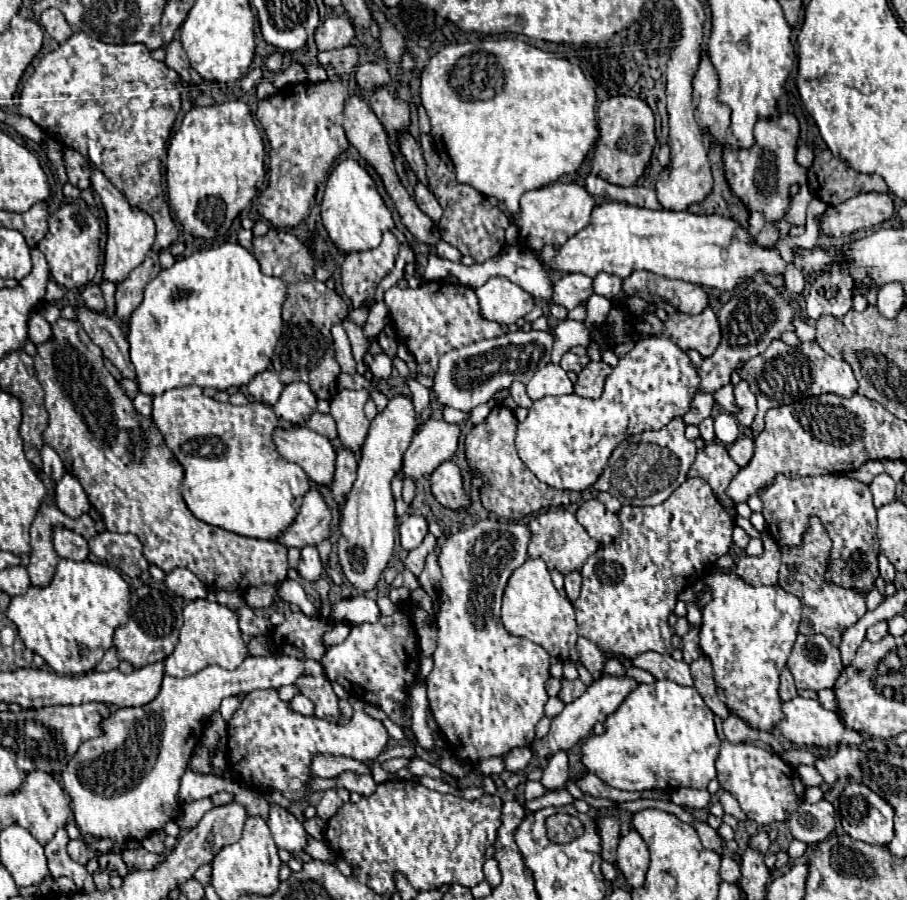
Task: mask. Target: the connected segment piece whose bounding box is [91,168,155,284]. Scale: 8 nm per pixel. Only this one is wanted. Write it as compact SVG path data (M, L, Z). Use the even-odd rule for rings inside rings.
M91 168L91 172L93 172L91 186L99 194L99 198L103 202L103 208L105 208L105 214L107 214L107 246L105 246L103 276L105 276L105 280L111 280L111 282L119 284L127 278L127 274L133 268L137 268L143 262L145 254L153 246L153 242L155 242L155 222L147 212L131 206L129 200L123 196L123 192L119 192L99 170Z

